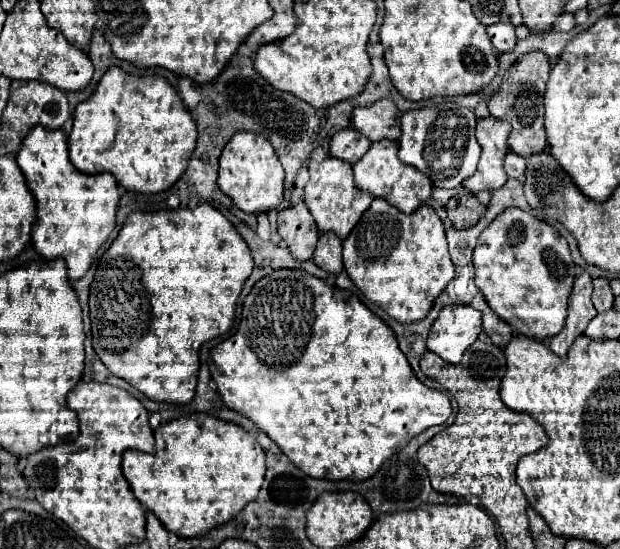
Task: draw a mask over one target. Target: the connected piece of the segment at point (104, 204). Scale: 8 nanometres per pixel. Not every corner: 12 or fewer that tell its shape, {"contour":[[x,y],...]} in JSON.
{"contour":[[33,129],[17,165],[35,249],[81,279],[117,225],[111,173],[79,173],[67,135]]}

